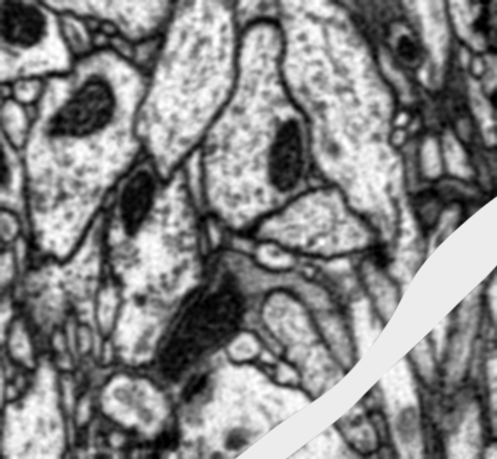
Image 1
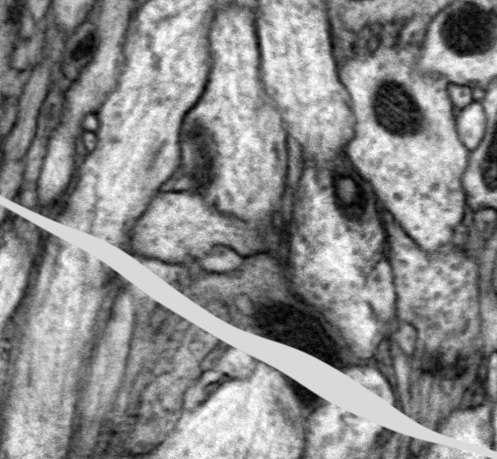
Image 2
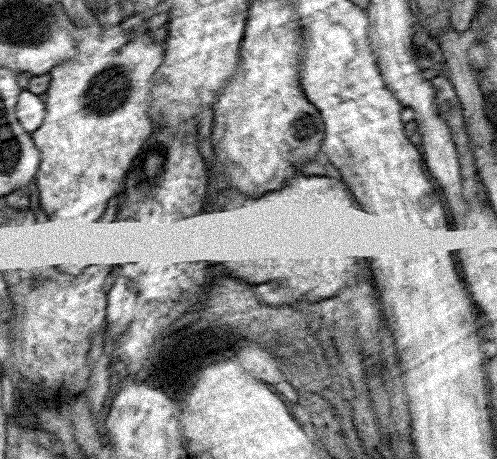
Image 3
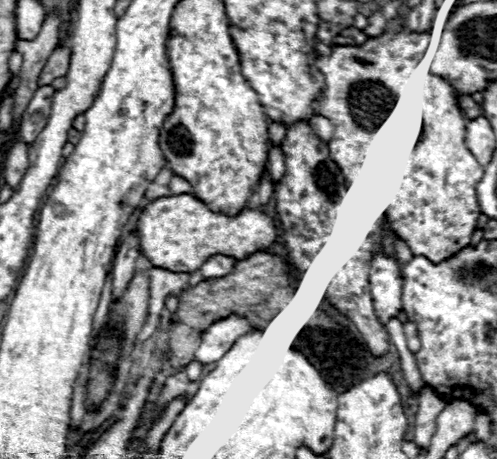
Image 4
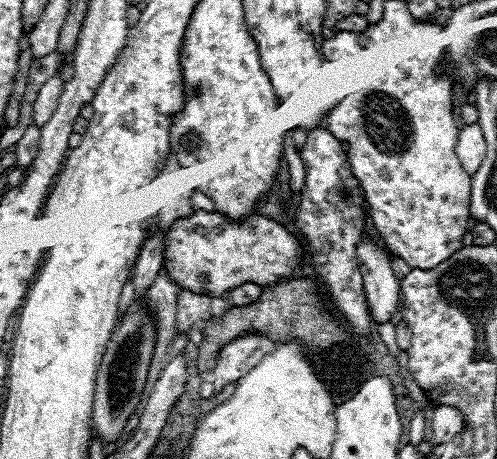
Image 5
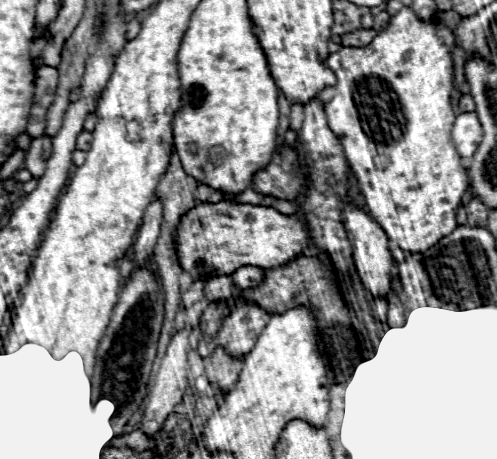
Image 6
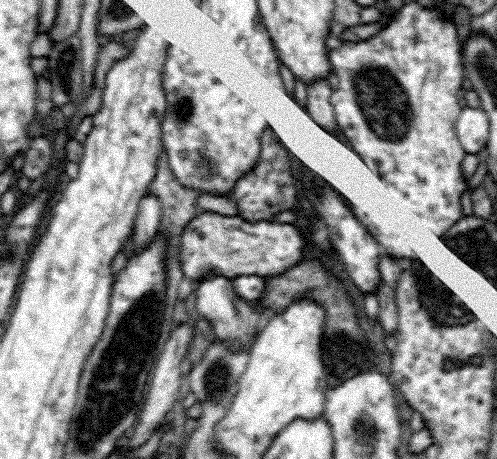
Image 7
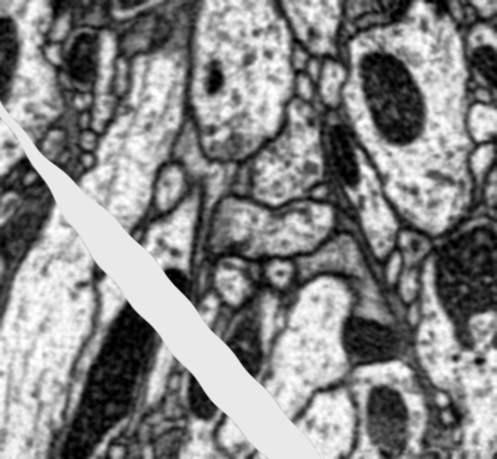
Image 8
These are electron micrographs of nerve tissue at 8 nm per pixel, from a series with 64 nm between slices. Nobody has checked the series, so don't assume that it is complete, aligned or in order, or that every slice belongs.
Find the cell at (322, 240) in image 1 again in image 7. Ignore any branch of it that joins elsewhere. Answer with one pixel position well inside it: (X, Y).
(216, 244)

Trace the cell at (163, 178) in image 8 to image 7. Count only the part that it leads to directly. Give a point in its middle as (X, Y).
(146, 224)

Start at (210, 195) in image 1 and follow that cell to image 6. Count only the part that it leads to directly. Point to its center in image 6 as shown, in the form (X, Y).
(228, 129)

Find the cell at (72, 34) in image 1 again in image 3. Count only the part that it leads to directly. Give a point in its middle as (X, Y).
(77, 11)

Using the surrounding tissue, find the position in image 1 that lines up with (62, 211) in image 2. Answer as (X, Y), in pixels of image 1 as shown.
(422, 201)

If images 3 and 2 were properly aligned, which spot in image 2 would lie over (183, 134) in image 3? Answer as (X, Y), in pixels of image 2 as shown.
(317, 157)

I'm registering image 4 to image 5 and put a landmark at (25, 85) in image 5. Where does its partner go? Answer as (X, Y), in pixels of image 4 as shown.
(21, 95)

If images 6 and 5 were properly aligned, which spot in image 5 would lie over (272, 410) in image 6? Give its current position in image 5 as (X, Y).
(280, 430)

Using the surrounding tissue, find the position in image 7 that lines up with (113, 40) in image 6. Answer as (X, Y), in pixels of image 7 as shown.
(103, 52)

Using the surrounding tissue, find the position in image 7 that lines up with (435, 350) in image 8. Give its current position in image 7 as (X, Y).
(416, 368)

